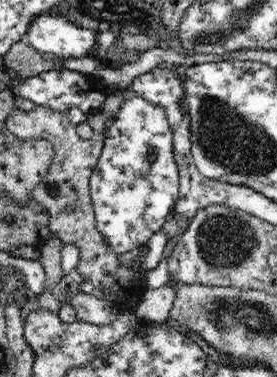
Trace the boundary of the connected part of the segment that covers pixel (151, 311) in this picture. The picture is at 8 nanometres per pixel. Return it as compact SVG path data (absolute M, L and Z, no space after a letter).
M170 284L157 290L147 289L141 293L141 298L133 311L139 319L160 321L169 317L171 306L176 300L176 292Z

